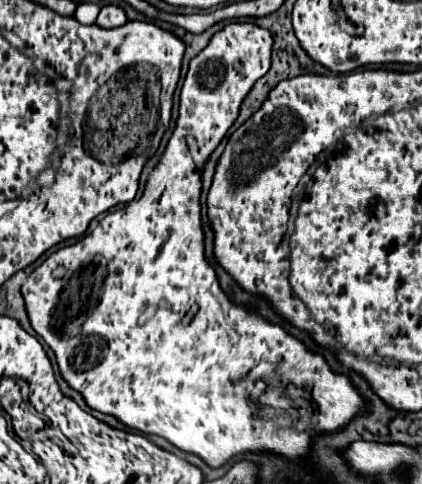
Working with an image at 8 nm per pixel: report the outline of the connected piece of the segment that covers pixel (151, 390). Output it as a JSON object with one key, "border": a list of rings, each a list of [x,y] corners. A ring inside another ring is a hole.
{"border":[[[231,22],[219,30],[189,62],[189,72],[181,88],[177,128],[163,152],[159,166],[151,172],[143,196],[129,202],[125,210],[107,214],[97,228],[77,244],[63,246],[53,252],[39,268],[29,274],[21,288],[33,330],[55,352],[61,376],[71,388],[83,394],[91,408],[103,414],[113,414],[129,428],[135,428],[143,434],[159,434],[177,448],[197,454],[213,468],[245,450],[269,450],[295,460],[303,456],[309,446],[309,434],[297,430],[311,432],[315,431],[315,426],[321,426],[321,430],[335,432],[363,410],[363,398],[357,388],[347,376],[333,374],[323,356],[311,354],[281,326],[259,318],[243,306],[231,304],[217,282],[215,270],[203,256],[199,210],[201,168],[229,126],[235,122],[245,94],[261,76],[267,74],[271,66],[271,48],[271,32],[257,24]],[[95,256],[107,260],[109,276],[105,280],[105,292],[93,314],[83,324],[81,334],[67,340],[65,336],[53,332],[51,316],[59,294],[67,286],[67,274],[77,270],[77,264],[87,264],[87,260],[93,260]]]}

